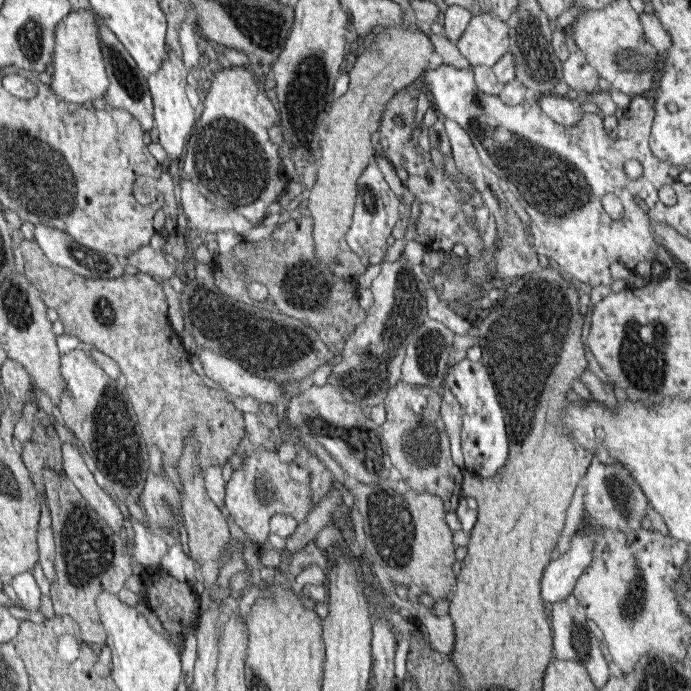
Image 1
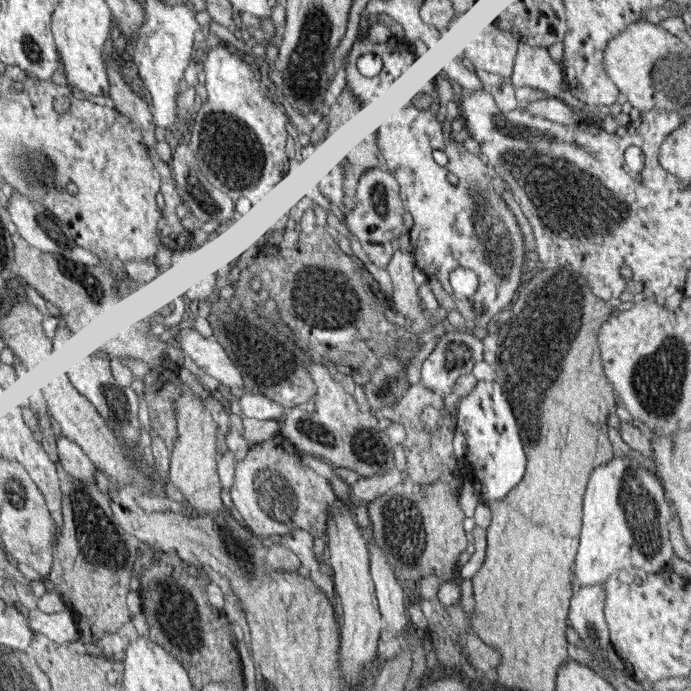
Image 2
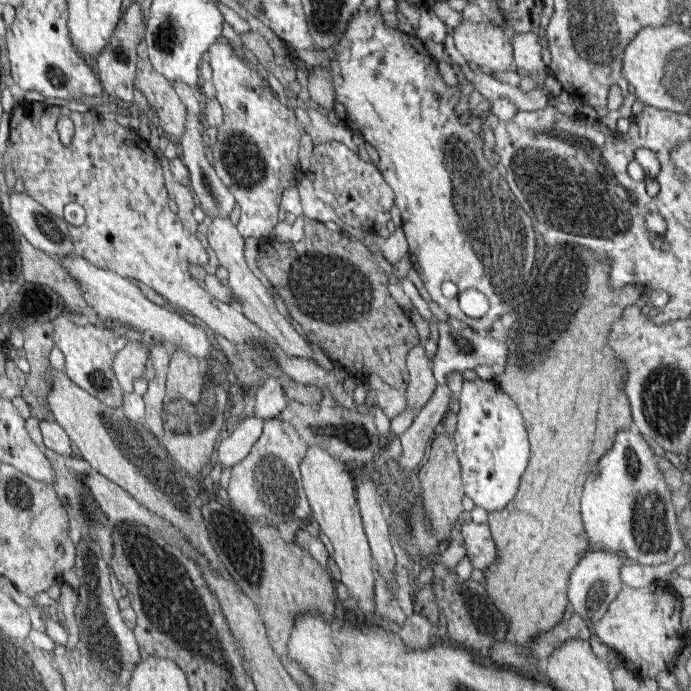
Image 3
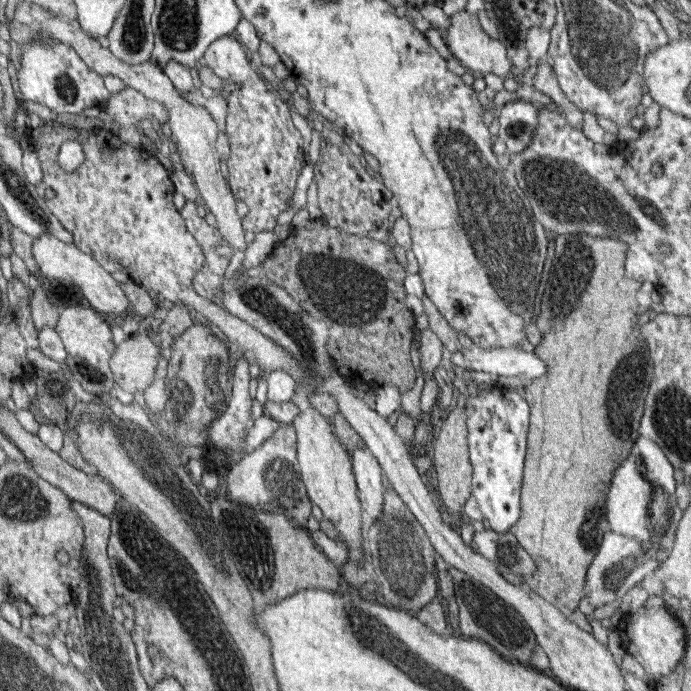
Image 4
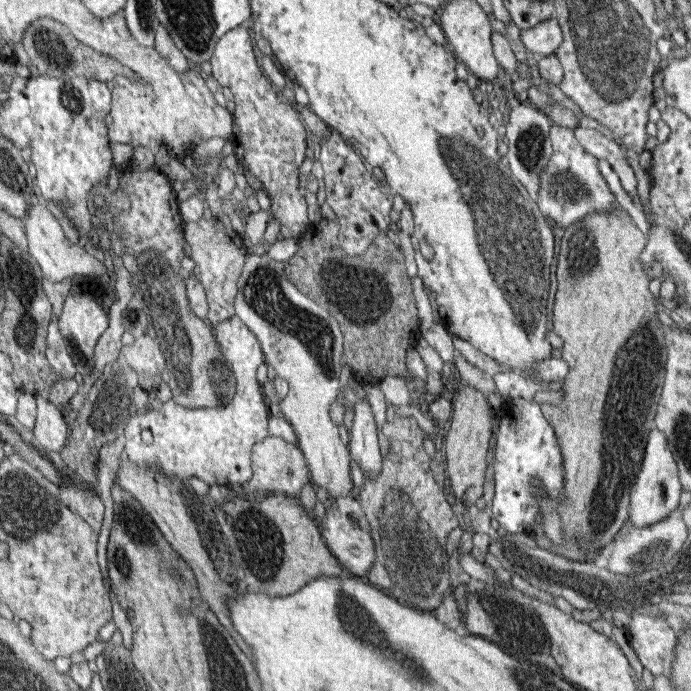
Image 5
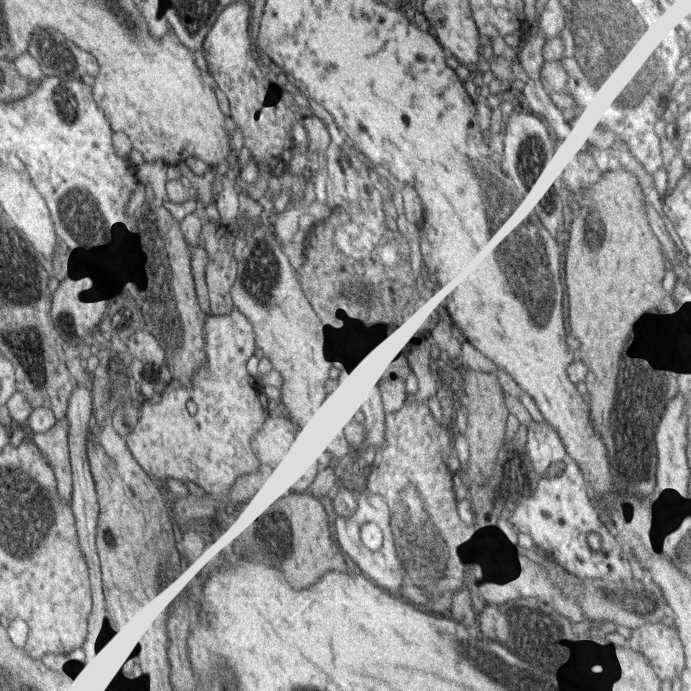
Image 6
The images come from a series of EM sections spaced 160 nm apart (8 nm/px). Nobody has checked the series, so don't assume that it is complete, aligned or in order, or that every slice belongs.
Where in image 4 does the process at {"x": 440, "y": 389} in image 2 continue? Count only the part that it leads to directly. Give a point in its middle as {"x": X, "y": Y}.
{"x": 504, "y": 362}

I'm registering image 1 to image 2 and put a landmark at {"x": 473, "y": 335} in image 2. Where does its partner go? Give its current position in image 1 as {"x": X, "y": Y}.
{"x": 464, "y": 324}

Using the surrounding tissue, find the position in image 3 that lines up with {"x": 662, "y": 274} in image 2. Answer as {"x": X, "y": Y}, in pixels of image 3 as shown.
{"x": 658, "y": 269}

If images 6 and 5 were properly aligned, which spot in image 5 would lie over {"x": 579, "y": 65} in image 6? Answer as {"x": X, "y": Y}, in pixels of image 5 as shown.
{"x": 586, "y": 71}

